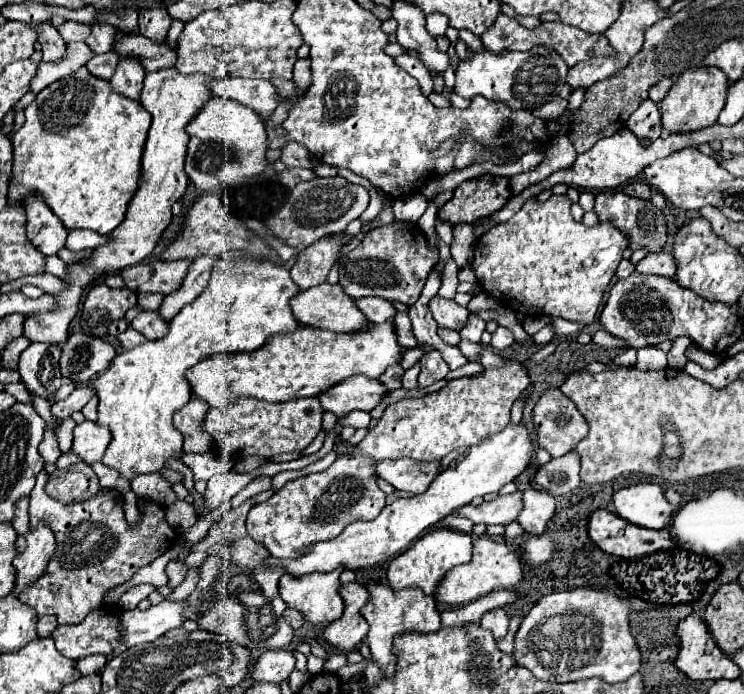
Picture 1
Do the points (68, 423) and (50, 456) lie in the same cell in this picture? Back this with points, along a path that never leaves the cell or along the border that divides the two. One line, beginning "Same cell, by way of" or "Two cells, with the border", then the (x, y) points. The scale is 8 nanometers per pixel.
Two cells, with the border (53, 426), (55, 436), (57, 437), (59, 448), (61, 449), (62, 453)

